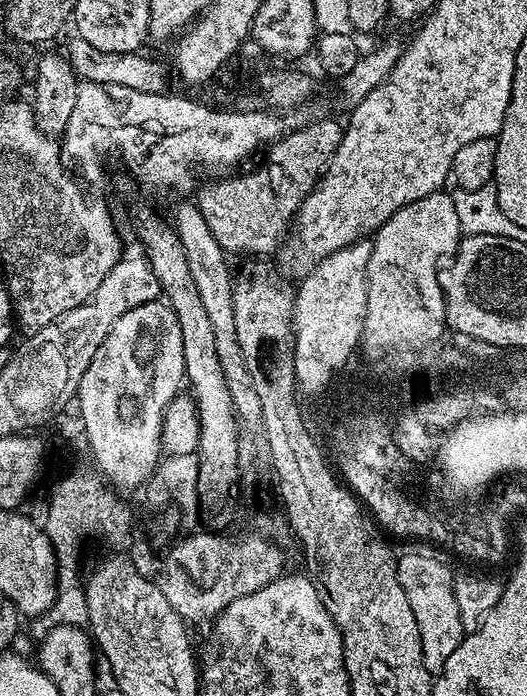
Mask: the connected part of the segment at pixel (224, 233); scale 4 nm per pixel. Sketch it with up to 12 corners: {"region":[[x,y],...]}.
{"region":[[317,118],[205,183],[214,242],[275,253],[343,133]]}

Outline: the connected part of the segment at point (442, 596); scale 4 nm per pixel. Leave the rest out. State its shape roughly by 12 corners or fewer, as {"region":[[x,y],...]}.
{"region":[[408,552],[410,590],[426,670],[439,674],[464,641],[454,572]]}

